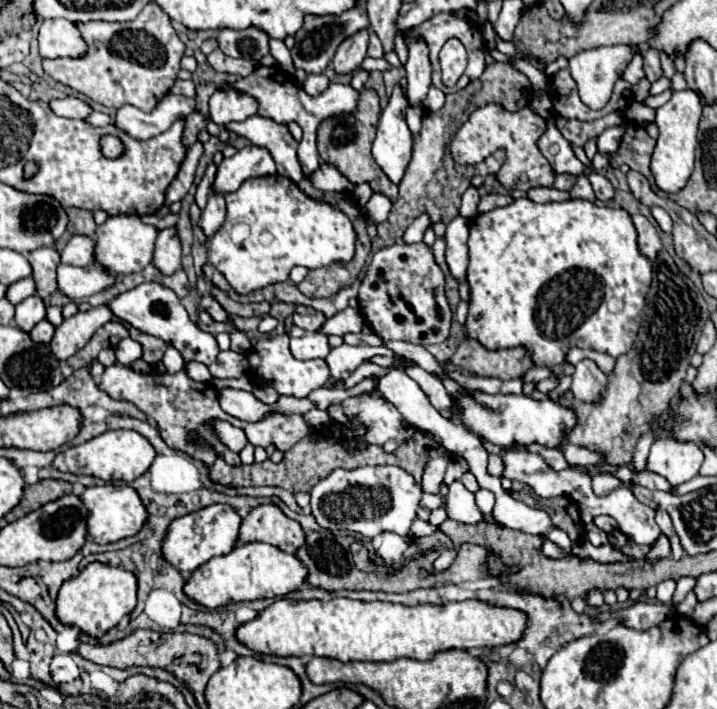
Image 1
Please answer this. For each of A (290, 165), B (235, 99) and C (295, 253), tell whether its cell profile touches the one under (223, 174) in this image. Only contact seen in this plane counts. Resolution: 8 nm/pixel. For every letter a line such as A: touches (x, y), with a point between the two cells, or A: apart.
A: touches (269, 154)
B: apart
C: touches (250, 178)

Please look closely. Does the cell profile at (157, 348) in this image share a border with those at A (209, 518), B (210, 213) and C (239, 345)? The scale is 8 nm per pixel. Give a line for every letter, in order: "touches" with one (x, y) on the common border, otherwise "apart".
A: apart
B: apart
C: apart

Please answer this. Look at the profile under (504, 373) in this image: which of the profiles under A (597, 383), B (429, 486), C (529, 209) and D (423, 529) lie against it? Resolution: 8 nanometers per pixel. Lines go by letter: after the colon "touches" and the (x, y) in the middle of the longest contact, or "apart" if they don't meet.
A: apart
B: apart
C: touches (502, 348)
D: apart

